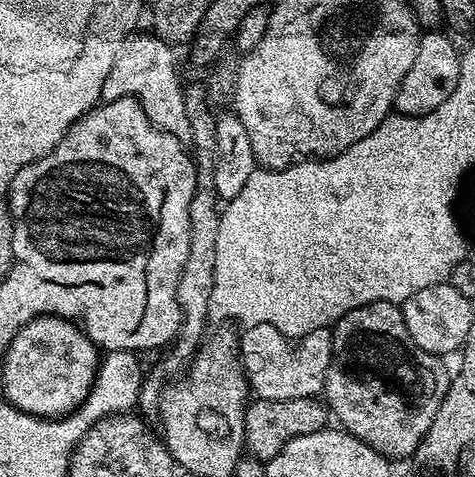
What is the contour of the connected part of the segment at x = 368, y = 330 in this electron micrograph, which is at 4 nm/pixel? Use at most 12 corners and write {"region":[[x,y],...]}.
{"region":[[399,304],[333,326],[324,402],[351,435],[413,456],[451,376]]}

